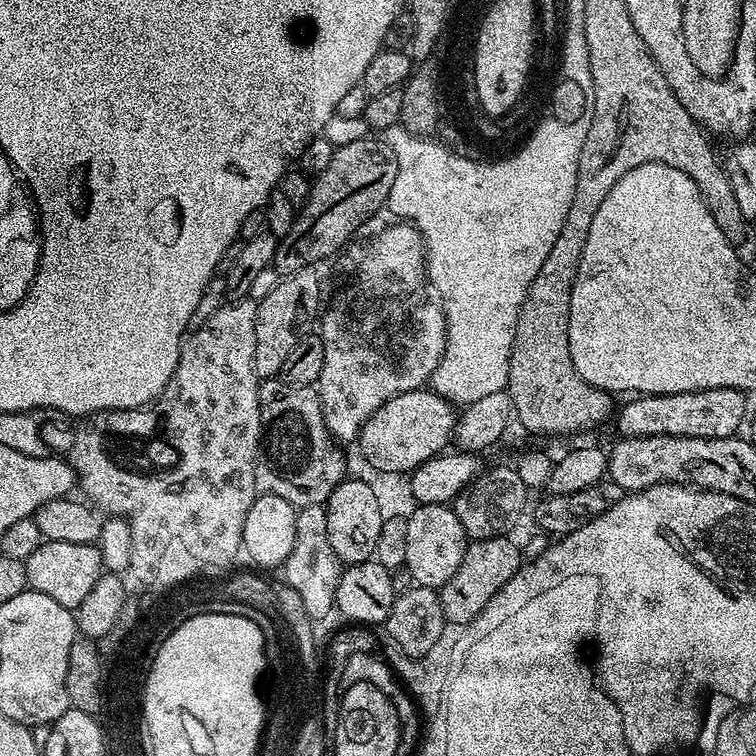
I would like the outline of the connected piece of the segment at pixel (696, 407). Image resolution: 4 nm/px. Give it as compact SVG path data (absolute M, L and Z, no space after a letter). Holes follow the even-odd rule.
M733 388L685 392L683 396L637 395L615 417L621 437L676 435L682 438L718 439L735 437L745 427L749 415L745 393ZM680 404L680 408L676 408ZM740 428L740 430L739 430Z

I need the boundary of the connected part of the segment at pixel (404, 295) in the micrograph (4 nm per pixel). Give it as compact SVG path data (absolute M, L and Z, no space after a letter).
M411 222L392 223L396 224L357 246L355 293L336 300L336 308L328 312L328 320L325 320L325 343L329 353L325 361L320 405L328 432L337 442L355 441L374 410L390 402L390 398L425 387L434 370L438 370L438 362L442 362L446 350L446 318L444 308L428 282L424 238L420 229Z

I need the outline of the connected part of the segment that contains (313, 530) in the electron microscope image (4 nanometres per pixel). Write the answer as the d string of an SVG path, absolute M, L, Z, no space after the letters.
M315 504L299 509L294 522L294 550L290 550L290 558L286 558L282 565L282 580L298 592L306 614L312 620L322 618L322 614L330 614L330 610L335 608L341 571L342 565L334 554L334 546L330 546L330 534L326 534L325 505Z

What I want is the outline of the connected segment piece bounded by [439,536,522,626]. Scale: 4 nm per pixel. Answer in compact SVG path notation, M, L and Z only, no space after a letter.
M495 536L485 540L472 540L469 543L466 554L462 554L462 566L458 566L454 578L446 582L439 589L444 619L449 625L460 624L467 626L473 620L479 620L482 610L514 578L514 574L522 566L522 548L519 543L515 544L508 536Z

